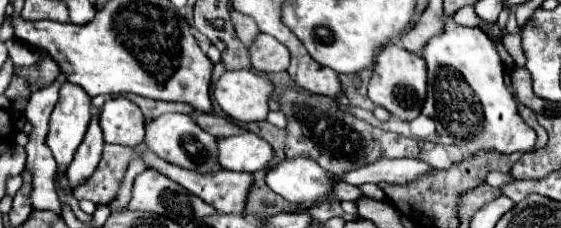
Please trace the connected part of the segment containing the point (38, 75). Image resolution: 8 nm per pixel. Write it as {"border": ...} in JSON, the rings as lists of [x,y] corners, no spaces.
{"border":[[[43,54],[43,58],[41,58],[41,62],[37,64],[37,66],[25,66],[25,68],[17,68],[33,86],[37,86],[37,88],[45,88],[47,84],[51,84],[59,74],[61,74],[61,70],[59,70],[59,66],[55,66],[51,60],[49,60],[49,56],[45,56]]]}

